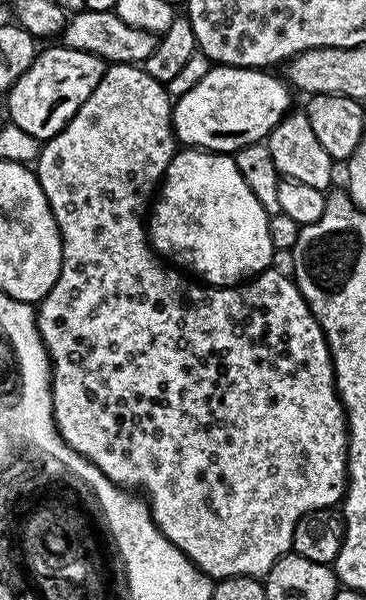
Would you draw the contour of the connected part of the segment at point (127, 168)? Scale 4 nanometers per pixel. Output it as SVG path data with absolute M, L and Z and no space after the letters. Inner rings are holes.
M137 63L109 64L104 77L100 77L100 85L96 85L96 89L92 89L92 97L88 97L88 101L84 101L84 105L80 105L80 109L68 121L66 128L41 144L36 160L36 174L40 185L44 189L44 197L48 197L48 205L52 209L58 232L62 238L60 277L56 277L56 285L52 285L50 292L42 298L42 302L37 304L36 307L38 332L44 341L46 352L50 354L50 388L52 389L54 424L58 426L58 436L76 453L80 453L85 459L92 461L92 465L96 465L96 469L100 469L100 473L104 473L104 477L108 477L112 482L118 484L119 487L137 489L141 492L149 506L150 515L153 517L154 523L160 529L160 533L164 533L164 537L168 537L168 541L172 541L172 545L176 545L176 549L180 549L180 553L184 553L189 557L190 562L199 567L205 575L209 575L211 580L217 581L228 577L236 577L237 575L265 577L272 569L272 565L276 565L278 558L287 554L293 548L296 521L300 521L300 517L304 517L313 511L337 508L346 494L348 482L346 478L346 444L348 442L346 411L342 407L338 390L334 384L334 366L332 365L332 357L330 356L324 333L320 329L316 317L312 317L312 313L308 309L300 289L294 284L291 276L281 275L273 269L267 269L261 271L254 278L247 279L232 287L212 287L187 277L177 266L163 261L158 252L150 246L148 223L144 218L148 211L148 201L155 198L162 178L166 176L166 170L175 153L176 140L174 138L174 120L172 118L172 96L167 84L156 81L156 77L148 77L145 66Z

